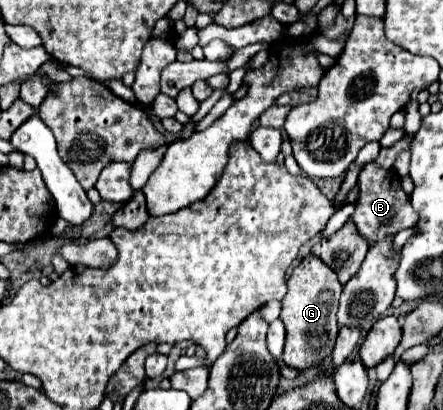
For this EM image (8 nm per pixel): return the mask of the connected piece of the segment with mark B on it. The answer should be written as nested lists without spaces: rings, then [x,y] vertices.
[[[375,162],[367,164],[363,168],[363,172],[359,174],[359,200],[357,200],[357,208],[351,216],[351,220],[355,222],[359,234],[369,242],[377,242],[383,240],[385,236],[393,236],[403,228],[411,228],[417,224],[419,214],[413,210],[409,196],[403,192],[403,188],[399,186],[399,178],[393,170],[385,170],[379,168]]]

